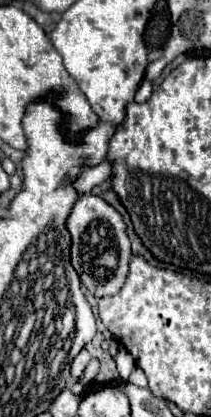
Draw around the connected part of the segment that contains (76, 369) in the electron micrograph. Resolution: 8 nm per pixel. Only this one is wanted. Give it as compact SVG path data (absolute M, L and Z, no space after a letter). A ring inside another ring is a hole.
M81 349L81 353L71 363L71 375L73 375L73 379L81 377L81 373L85 371L85 367L87 367L89 361L91 361L91 355L87 353L87 349Z

